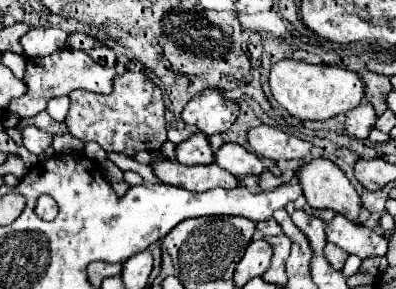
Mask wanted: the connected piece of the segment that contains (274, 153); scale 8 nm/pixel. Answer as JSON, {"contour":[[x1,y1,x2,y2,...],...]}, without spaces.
{"contour":[[258,125,248,129,246,133,250,149,266,159,282,161,282,159,304,159,310,155,312,143,302,141,298,137,290,137,284,131,270,127,270,125]]}

